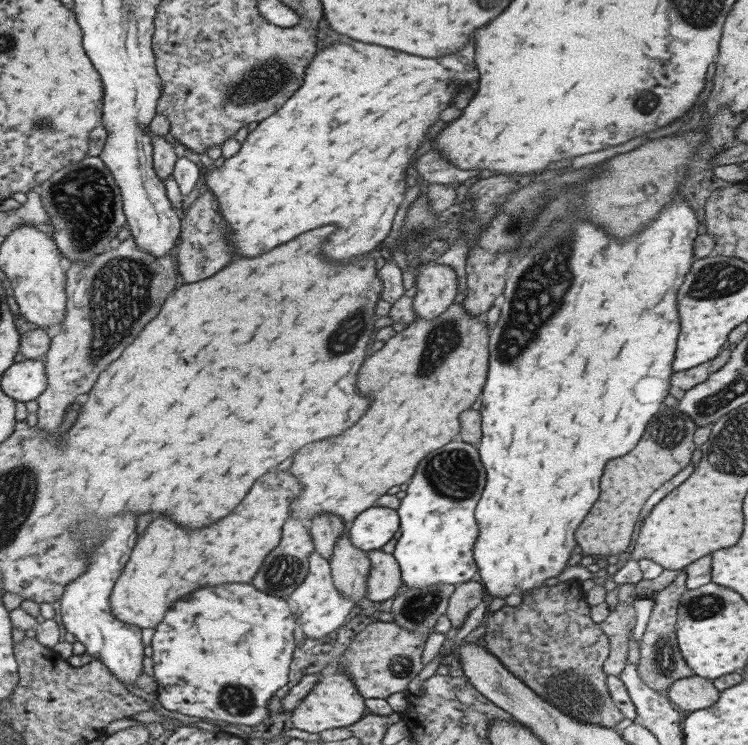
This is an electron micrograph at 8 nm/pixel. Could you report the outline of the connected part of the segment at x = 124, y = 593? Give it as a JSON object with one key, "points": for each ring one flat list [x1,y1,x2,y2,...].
{"points":[[268,472,226,518,210,526,186,530,166,514,152,520,113,586,110,608,114,618,140,629,154,629,180,596,200,586,250,582,268,553,279,545,284,522,292,518,291,504,302,489,290,472]]}

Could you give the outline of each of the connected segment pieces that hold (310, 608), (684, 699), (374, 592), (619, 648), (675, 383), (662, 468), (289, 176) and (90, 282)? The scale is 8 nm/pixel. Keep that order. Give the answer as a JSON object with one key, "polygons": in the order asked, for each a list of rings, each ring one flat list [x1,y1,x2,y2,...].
{"polygons":[[[316,551,309,556,309,571,306,578,287,598,294,607,297,623,304,631,304,636,312,640,326,638,334,630,338,630,356,609,352,599,336,588,329,560]],[[694,675,673,682,668,691,668,698,680,711,702,710,712,706,721,691,716,690,713,681]],[[382,549,367,553,371,569,366,583,366,596,371,601,382,603,399,592,403,584,401,568,393,554]],[[618,603,608,617,599,623,602,632,609,640,609,657,603,663,603,671,610,676,619,676,628,663,628,638,636,624,634,604]],[[727,348,721,351,717,357,708,360,708,362,682,372,674,372,674,374,672,374,672,386,670,386,672,390,670,390,669,394,672,394,672,396,679,401,686,395,688,389,694,388,697,384,706,381,713,372,723,367,730,358,731,352,732,351]],[[662,406,660,412,650,420,636,450,632,450,624,458,616,458,606,464,600,480,600,514,596,502,588,512,588,516,584,518,584,522,580,524,580,528,576,530,576,542,588,554,619,555,630,546,638,522,638,512,642,510,646,498,688,466,692,452,696,448,696,444,692,442,694,432,696,424,688,416,684,416,677,406,676,408]],[[350,40,346,44,332,44,332,46,320,50,318,60,314,58,310,62,310,66,306,68,306,78,304,78,302,88,296,90,296,94,292,98,288,98,288,102,280,110,276,110,276,114,262,120,258,124,258,128,252,134,248,134,246,142,240,146,237,155,224,161,221,168,218,167,207,174,206,186,215,194,222,216,232,228,232,244,236,246,236,254,242,254,246,258,256,256,256,254,264,254,264,250,272,250,274,246,284,244,284,242,296,238,298,234,308,232,310,228,324,226,324,224,340,226,324,244,324,256,332,258,336,262,348,262,352,256,360,256,360,254,374,250,392,232,392,224,394,224,398,206,402,204,404,192,406,192,404,172,410,166,416,150,426,142,426,138,428,138,426,132,438,122,440,112,452,104,454,94,464,90,470,82,478,80,478,76,480,74,474,64,474,40,470,40,456,54,442,56,440,60,422,60,420,56,404,54,400,50,390,50,384,46,370,46,370,44,362,44,356,40]],[[133,237,120,241,117,249,109,249,94,257,92,262,84,263,83,260,72,262,67,271,67,281,64,287,67,298,65,317,60,325,60,332,51,338,51,345,46,354,45,373,47,387,37,399,38,410,37,426,45,432,55,432,64,420,64,412,70,404,74,403,76,396,90,393,97,381,98,374,114,362,126,346,134,342,140,330,160,312,168,294,176,288,178,282,176,258,171,255,171,250,166,257,154,259,134,242]]]}

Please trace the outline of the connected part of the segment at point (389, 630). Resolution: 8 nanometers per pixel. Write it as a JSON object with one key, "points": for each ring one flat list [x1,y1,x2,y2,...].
{"points":[[375,621,355,636,341,654,337,667,355,682,359,693,365,698,388,698,396,692,406,692,408,682,416,678,423,669,422,652,424,636,400,628,393,622]]}

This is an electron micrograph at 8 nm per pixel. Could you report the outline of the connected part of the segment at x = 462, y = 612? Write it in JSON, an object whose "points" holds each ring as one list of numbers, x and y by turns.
{"points":[[472,580,457,585,449,598,449,606,445,613,450,619,451,627,460,629,464,625,468,613,483,602,484,589,482,582]]}

